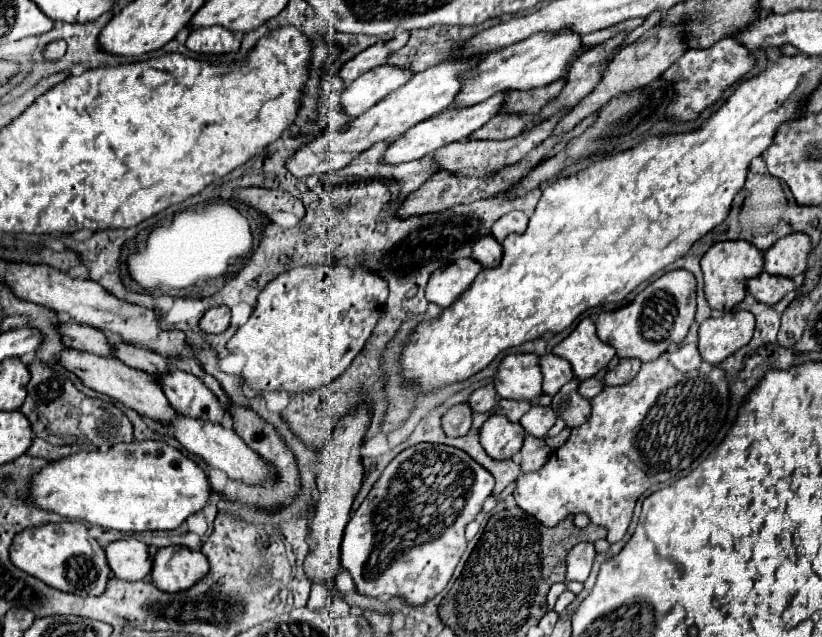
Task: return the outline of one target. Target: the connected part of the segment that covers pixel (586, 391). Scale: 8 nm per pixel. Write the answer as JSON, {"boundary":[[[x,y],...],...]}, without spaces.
{"boundary":[[[588,378],[588,380],[580,382],[580,386],[578,386],[580,396],[584,396],[584,398],[588,398],[588,400],[594,398],[602,388],[604,388],[604,382],[602,382],[602,380],[596,380],[596,378]]]}

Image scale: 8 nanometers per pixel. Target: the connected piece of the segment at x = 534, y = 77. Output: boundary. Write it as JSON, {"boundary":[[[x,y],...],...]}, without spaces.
{"boundary":[[[562,28],[560,32],[538,32],[528,40],[520,40],[520,44],[512,44],[500,52],[490,52],[480,60],[476,78],[462,86],[452,106],[472,106],[500,90],[528,90],[546,86],[568,72],[582,46],[584,44],[578,32],[572,32],[572,28]]]}

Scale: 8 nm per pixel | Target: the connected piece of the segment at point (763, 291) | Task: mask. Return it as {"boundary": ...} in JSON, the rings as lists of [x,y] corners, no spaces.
{"boundary":[[[762,272],[762,274],[746,280],[746,288],[756,300],[760,300],[768,306],[774,306],[776,302],[780,302],[784,298],[784,294],[796,290],[796,286],[790,278],[772,276],[768,272]]]}

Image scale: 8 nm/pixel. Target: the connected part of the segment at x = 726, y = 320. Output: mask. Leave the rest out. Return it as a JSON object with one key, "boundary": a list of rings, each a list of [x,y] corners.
{"boundary":[[[746,310],[726,312],[720,318],[706,318],[698,328],[698,348],[704,362],[716,366],[738,348],[746,346],[754,334],[754,316]]]}

